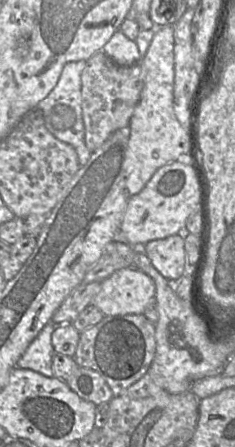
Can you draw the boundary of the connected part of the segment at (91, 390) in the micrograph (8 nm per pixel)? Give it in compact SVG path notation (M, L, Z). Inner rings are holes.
M78 367L66 383L80 398L95 405L109 404L114 397L103 377L89 368Z

